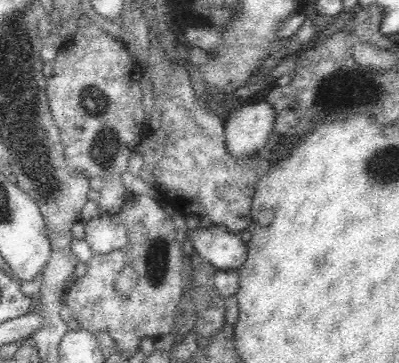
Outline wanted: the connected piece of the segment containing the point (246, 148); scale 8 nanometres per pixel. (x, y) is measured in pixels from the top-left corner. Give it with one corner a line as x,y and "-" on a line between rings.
255,102
235,110
225,122
225,142
234,157
251,157
268,142
275,111
268,102

